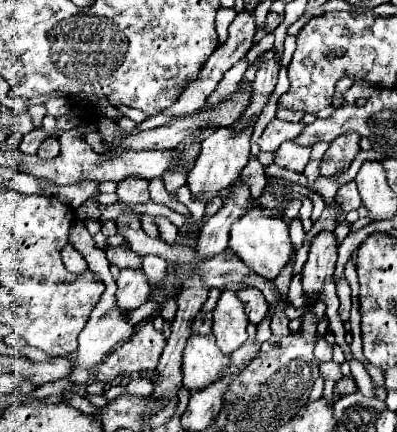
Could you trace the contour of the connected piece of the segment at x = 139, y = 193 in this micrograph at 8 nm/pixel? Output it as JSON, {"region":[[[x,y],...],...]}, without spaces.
{"region":[[[129,177],[117,185],[117,195],[119,201],[125,205],[145,205],[151,201],[149,191],[147,191],[147,181]]]}

